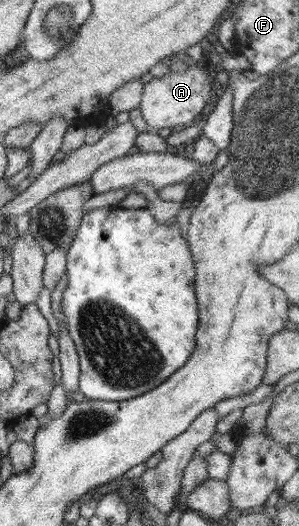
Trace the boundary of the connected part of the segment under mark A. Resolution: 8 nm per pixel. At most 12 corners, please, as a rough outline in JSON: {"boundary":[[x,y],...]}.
{"boundary":[[207,63],[145,83],[154,132],[193,125],[215,86]]}

